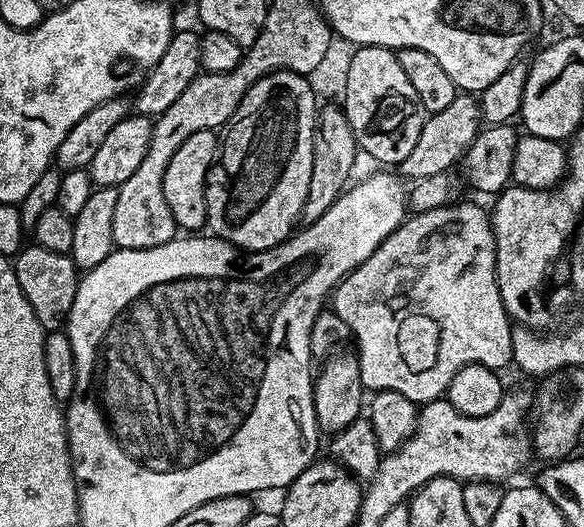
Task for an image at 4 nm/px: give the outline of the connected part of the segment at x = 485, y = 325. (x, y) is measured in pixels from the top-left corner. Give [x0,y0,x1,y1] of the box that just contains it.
[331,200,514,404]

